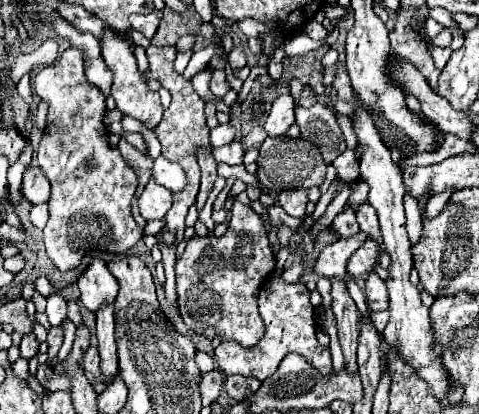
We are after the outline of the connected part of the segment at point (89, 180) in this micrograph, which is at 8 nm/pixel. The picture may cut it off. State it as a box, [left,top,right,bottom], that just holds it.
[34,47,142,271]

